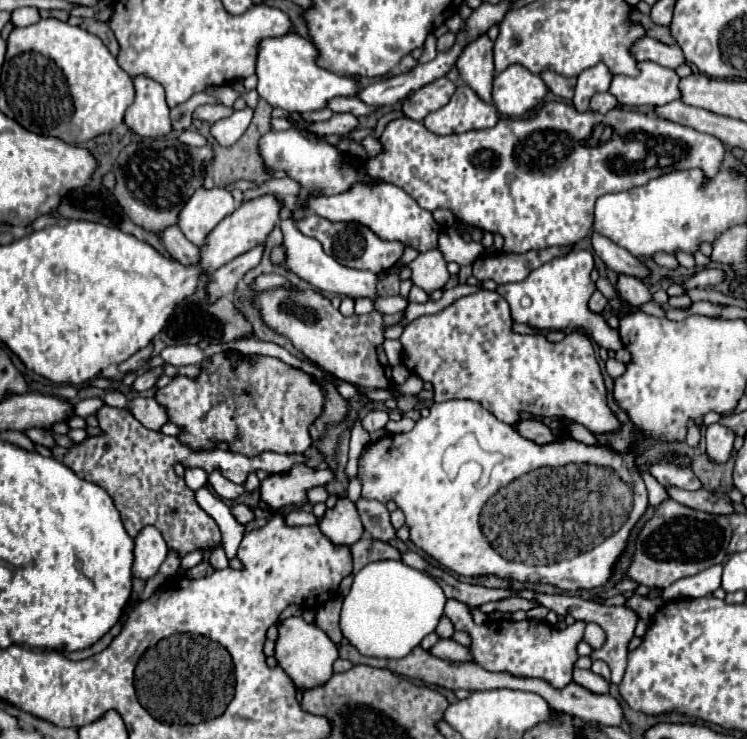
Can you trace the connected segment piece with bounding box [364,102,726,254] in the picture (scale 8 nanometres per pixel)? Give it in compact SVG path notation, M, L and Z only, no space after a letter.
M546 102L536 116L532 118L500 118L498 124L494 128L484 128L484 130L470 130L464 134L450 134L450 136L438 136L426 130L426 126L422 122L414 122L410 118L398 118L392 120L384 132L382 132L382 152L376 154L374 158L368 158L364 162L364 170L372 180L382 180L382 182L390 182L400 186L402 190L406 190L410 196L414 194L414 200L428 212L434 212L438 208L448 208L454 216L462 218L468 224L474 224L476 228L488 230L488 232L498 232L504 238L503 251L505 253L522 254L522 252L530 252L530 250L542 250L542 248L570 248L578 242L582 242L594 224L594 202L596 198L600 198L602 194L608 192L622 192L622 190L632 190L638 188L642 184L648 184L648 180L654 180L666 172L678 172L678 170L686 170L686 168L702 168L702 172L706 172L706 178L710 180L710 176L716 176L720 170L720 164L724 160L724 152L726 146L710 136L710 134L702 134L694 128L688 126L680 126L676 122L658 118L658 116L646 116L640 112L630 112L630 110L622 110L622 108L614 108L606 114L600 112L576 112L570 104L564 102Z

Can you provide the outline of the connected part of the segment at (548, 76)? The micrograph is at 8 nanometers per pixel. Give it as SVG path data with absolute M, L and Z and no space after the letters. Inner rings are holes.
M546 70L540 74L544 84L560 98L564 100L572 100L574 96L574 84L576 84L576 78L574 76L562 76L558 72L552 72L552 70Z

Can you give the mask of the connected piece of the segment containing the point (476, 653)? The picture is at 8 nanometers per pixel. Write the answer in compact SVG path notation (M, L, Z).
M448 600L444 614L452 620L456 630L466 630L472 636L472 656L474 662L480 664L486 670L492 672L510 672L516 676L534 676L534 678L544 678L556 688L562 688L572 682L572 670L574 662L578 658L576 654L576 644L584 636L586 622L576 620L572 626L566 626L564 630L558 630L550 626L544 620L496 620L478 626L470 614L470 606L458 602L458 600Z

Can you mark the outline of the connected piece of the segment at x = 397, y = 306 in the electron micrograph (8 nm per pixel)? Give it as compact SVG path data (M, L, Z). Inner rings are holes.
M380 296L376 298L376 304L374 308L380 312L380 314L398 314L406 308L406 300L402 300L400 296Z

